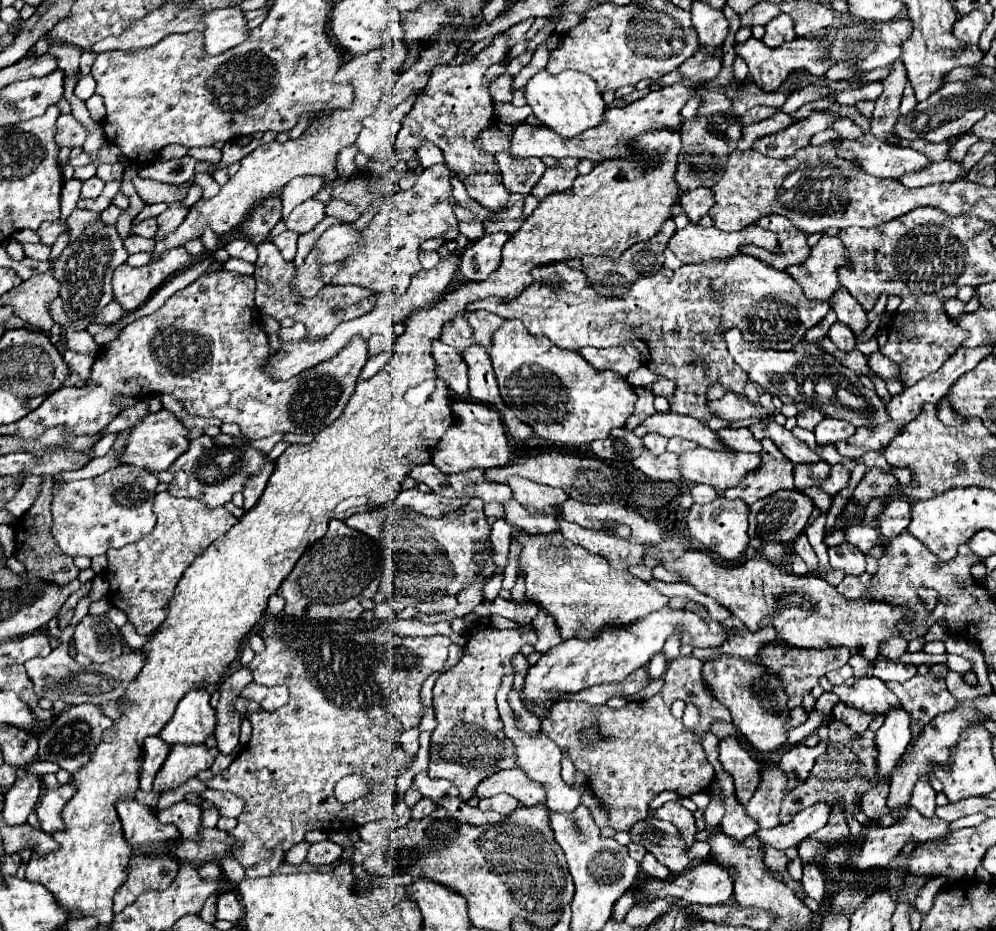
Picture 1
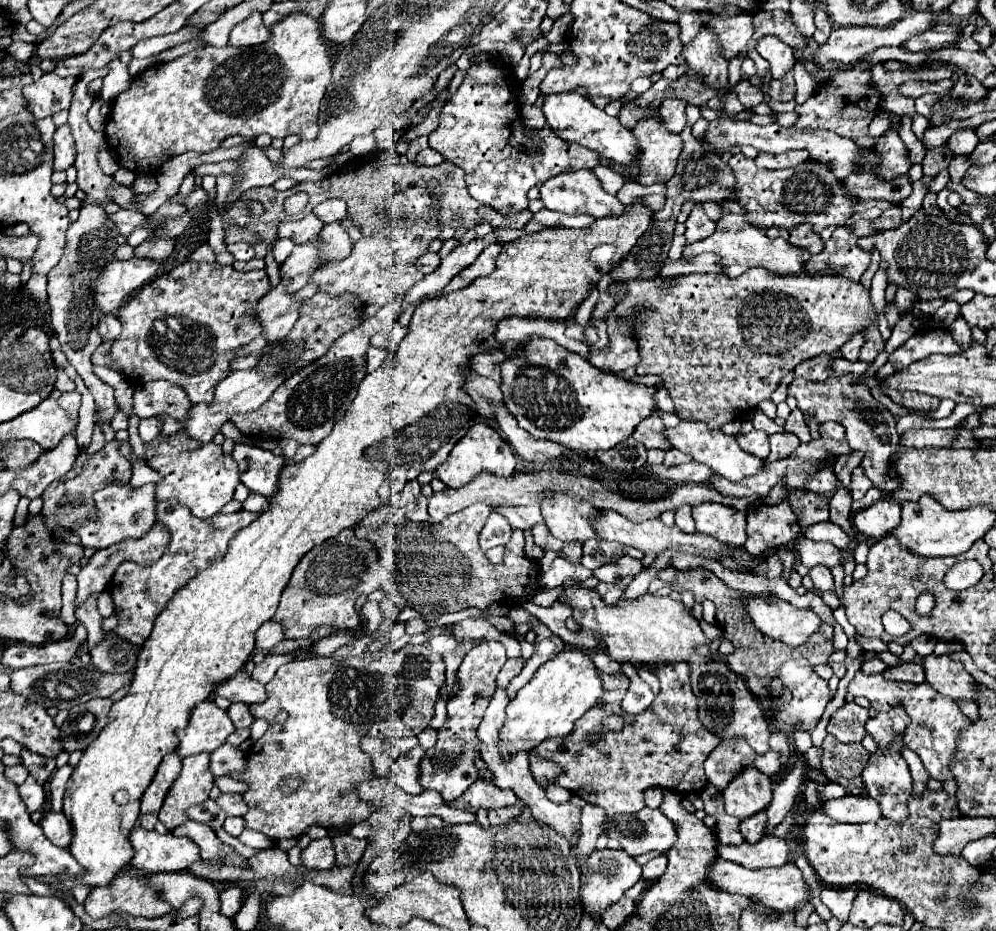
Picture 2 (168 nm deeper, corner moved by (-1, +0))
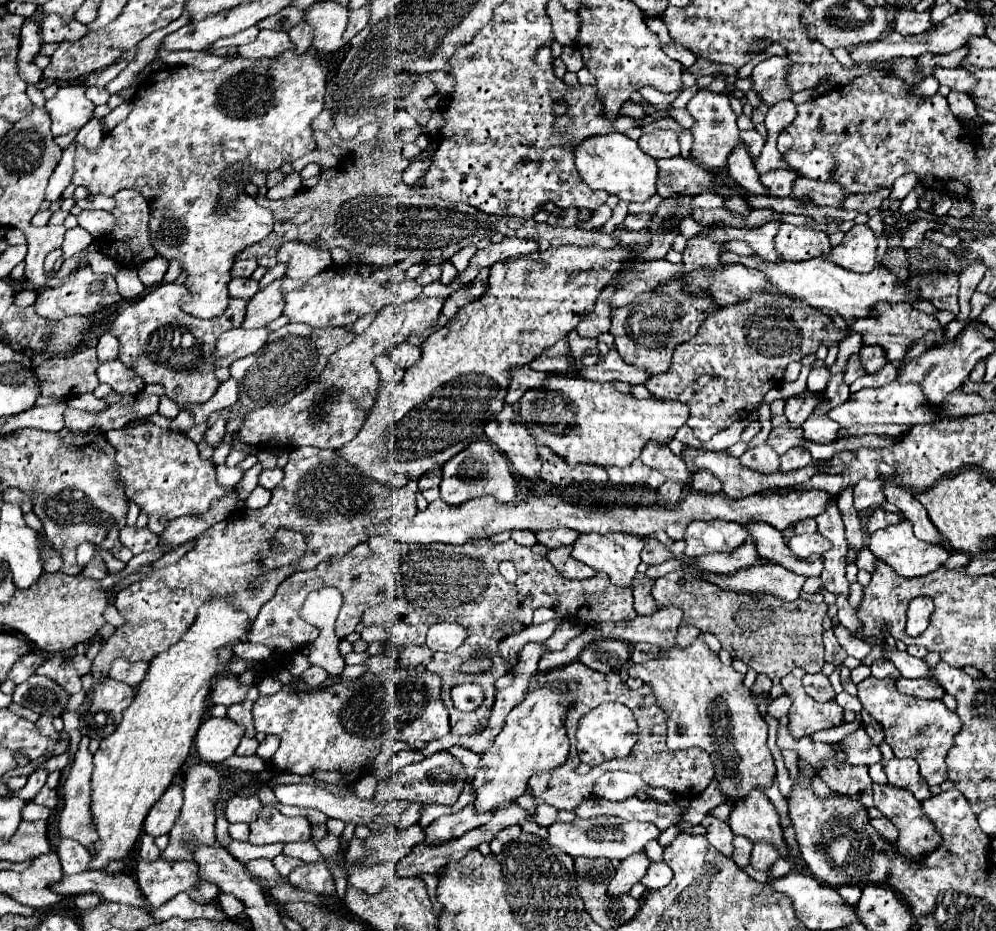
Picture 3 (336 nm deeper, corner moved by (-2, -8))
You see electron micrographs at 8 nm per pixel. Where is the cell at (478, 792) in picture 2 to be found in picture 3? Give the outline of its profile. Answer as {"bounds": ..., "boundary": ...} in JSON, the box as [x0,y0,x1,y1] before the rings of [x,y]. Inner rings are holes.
{"bounds":[426,805,492,845],"boundary":[[[468,805],[454,815],[442,815],[426,827],[426,843],[442,845],[450,839],[458,839],[466,831],[482,827],[486,821],[490,821],[490,817],[492,817],[492,813],[482,813],[482,815],[476,813],[474,805]]]}

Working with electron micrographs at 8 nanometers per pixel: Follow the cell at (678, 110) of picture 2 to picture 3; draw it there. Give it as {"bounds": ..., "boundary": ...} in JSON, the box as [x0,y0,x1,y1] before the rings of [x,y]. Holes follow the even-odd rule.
{"bounds":[638,131,680,159],"boundary":[[[656,131],[652,135],[642,135],[638,139],[638,145],[654,159],[670,159],[680,155],[678,135],[674,131]]]}

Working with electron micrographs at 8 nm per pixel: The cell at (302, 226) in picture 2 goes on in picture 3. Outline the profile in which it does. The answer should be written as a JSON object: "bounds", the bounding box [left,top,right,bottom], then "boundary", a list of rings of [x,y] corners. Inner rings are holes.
{"bounds":[278,241,332,281],"boundary":[[[288,241],[278,249],[278,263],[288,263],[286,277],[308,281],[316,273],[328,269],[332,265],[332,259],[328,251],[300,241]]]}

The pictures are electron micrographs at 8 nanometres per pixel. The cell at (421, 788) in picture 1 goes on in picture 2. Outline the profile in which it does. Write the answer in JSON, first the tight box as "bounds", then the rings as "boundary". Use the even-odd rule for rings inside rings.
{"bounds":[391,747,425,793],"boundary":[[[415,747],[409,753],[397,757],[397,761],[391,765],[391,771],[395,773],[395,783],[407,791],[407,793],[421,793],[421,785],[419,785],[419,767],[421,767],[421,759],[425,757],[423,747]]]}

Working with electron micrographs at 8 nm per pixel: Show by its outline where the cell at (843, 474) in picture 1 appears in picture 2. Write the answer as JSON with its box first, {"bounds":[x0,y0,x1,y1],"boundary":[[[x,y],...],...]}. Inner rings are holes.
{"bounds":[851,467,873,501],"boundary":[[[857,467],[855,471],[853,471],[853,477],[851,477],[851,497],[857,501],[857,499],[861,499],[865,493],[867,493],[867,489],[871,489],[873,487],[873,483],[869,481],[869,477],[865,477],[865,471],[861,469],[861,467]]]}

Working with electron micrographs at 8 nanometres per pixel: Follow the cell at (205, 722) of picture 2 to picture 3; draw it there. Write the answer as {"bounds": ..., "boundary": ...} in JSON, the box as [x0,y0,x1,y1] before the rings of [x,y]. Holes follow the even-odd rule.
{"bounds":[196,717,242,763],"boundary":[[[228,717],[206,719],[196,735],[196,749],[200,759],[206,763],[222,763],[226,757],[234,755],[242,735],[242,725],[234,723]]]}

